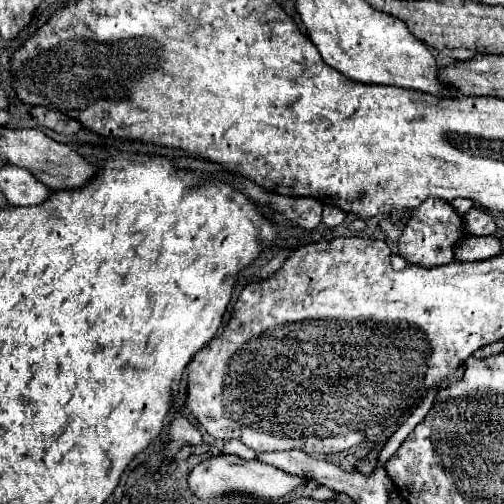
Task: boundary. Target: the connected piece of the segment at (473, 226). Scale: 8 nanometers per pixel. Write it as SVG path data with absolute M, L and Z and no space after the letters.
M472 209L470 213L464 215L464 219L466 219L466 231L470 235L492 235L496 229L490 213L480 209Z

